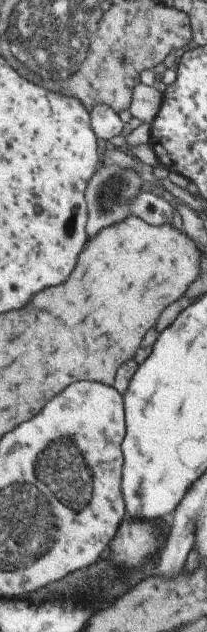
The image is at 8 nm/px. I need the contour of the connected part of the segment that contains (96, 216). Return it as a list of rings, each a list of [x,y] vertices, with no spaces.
[[[103,161],[98,171],[89,181],[85,189],[89,221],[87,221],[87,235],[95,237],[101,229],[119,224],[130,215],[130,204],[140,193],[147,190],[149,184],[145,182],[137,171],[119,167],[111,161]]]

